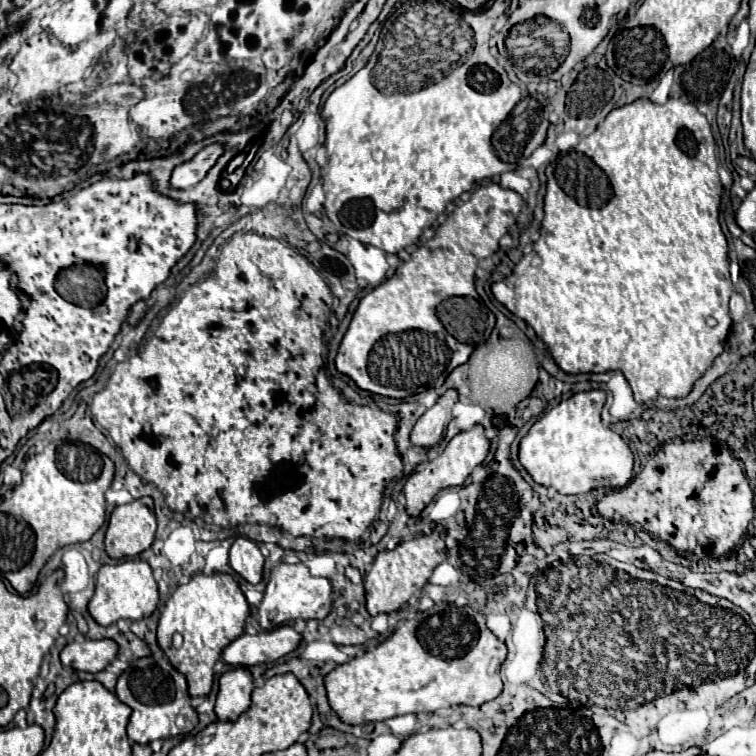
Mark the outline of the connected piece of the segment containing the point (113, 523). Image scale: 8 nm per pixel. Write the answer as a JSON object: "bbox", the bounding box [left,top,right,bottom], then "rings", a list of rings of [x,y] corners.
{"bbox":[105,500,155,558],"rings":[[[133,500],[117,506],[109,518],[105,550],[111,558],[133,558],[147,550],[155,538],[155,512],[143,502]]]}

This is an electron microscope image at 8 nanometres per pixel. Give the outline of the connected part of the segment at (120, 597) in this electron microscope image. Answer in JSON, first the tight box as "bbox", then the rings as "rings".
{"bbox":[89,560,159,626],"rings":[[[125,560],[119,564],[105,564],[101,566],[97,574],[97,586],[95,594],[89,602],[89,614],[101,624],[109,626],[121,618],[125,620],[141,620],[153,614],[159,602],[159,592],[157,592],[157,582],[153,578],[151,566],[145,560]]]}

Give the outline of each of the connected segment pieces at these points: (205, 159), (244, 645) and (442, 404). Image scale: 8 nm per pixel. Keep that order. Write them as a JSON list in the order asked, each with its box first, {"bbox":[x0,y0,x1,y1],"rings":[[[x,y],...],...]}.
[{"bbox":[171,144,221,190],"rings":[[[209,144],[207,148],[203,148],[193,160],[179,164],[173,174],[171,174],[171,188],[175,190],[187,190],[191,186],[195,186],[199,180],[203,180],[205,172],[213,166],[213,162],[221,156],[221,146],[217,144]]]},{"bbox":[223,624,301,666],"rings":[[[285,624],[255,636],[241,634],[223,650],[223,660],[231,666],[255,666],[263,662],[275,662],[281,656],[293,652],[301,642],[301,634],[293,626]]]},{"bbox":[411,388,457,448],"rings":[[[449,388],[437,402],[431,406],[415,424],[411,432],[411,442],[421,448],[435,446],[443,440],[445,428],[451,422],[451,410],[457,402],[457,390]]]}]

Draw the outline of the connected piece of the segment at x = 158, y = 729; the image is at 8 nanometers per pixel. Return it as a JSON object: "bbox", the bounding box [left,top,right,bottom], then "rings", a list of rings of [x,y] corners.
{"bbox":[115,654,197,744],"rings":[[[151,654],[151,656],[139,658],[139,660],[131,660],[129,668],[117,680],[115,694],[121,702],[131,706],[131,710],[133,710],[129,726],[127,726],[127,734],[137,744],[149,744],[159,738],[165,740],[171,736],[185,734],[185,730],[177,728],[177,724],[175,724],[175,718],[179,714],[187,716],[193,724],[197,724],[197,712],[189,704],[187,680],[179,670],[175,670],[171,666],[171,662],[167,658],[163,662],[161,656],[155,658]]]}

